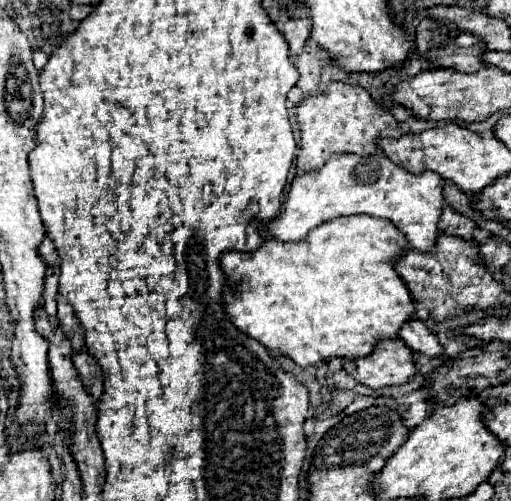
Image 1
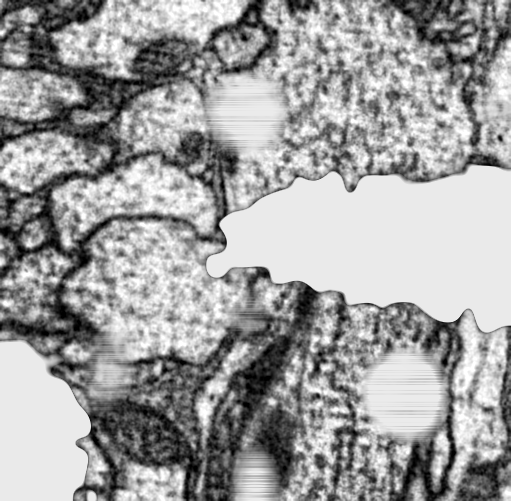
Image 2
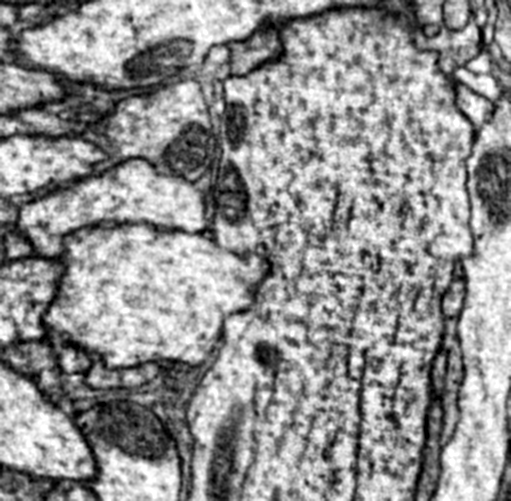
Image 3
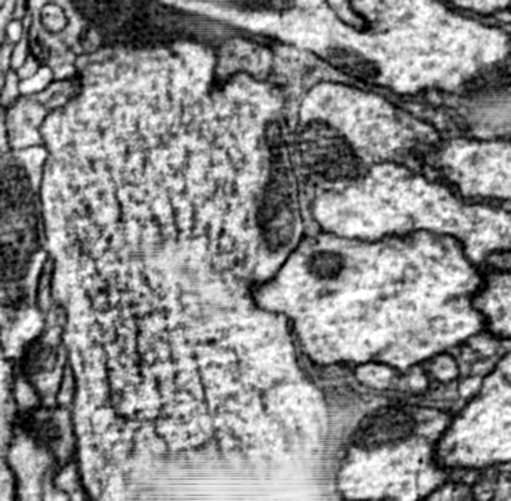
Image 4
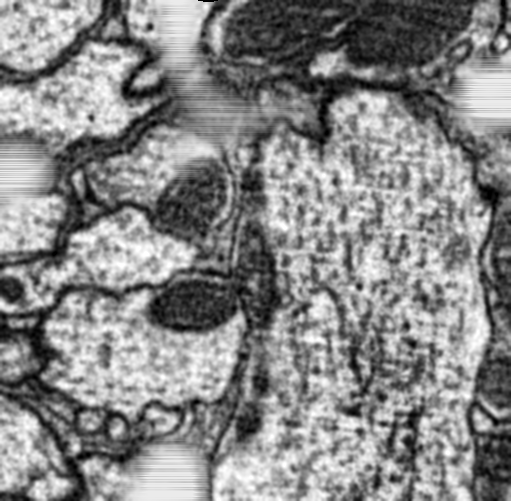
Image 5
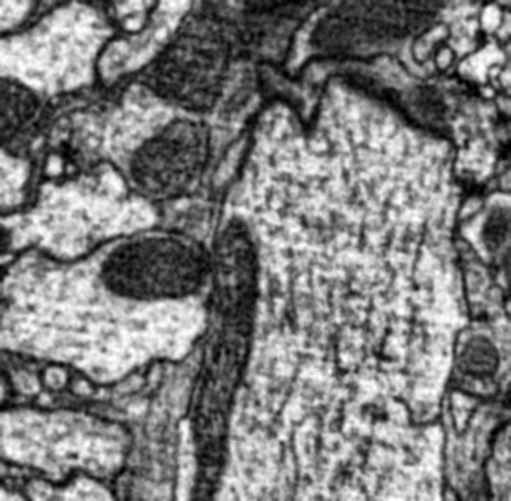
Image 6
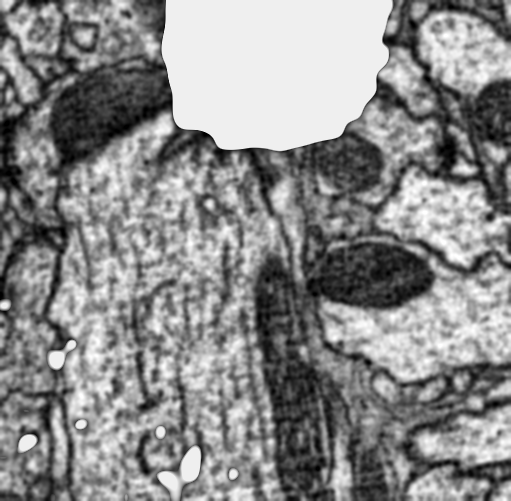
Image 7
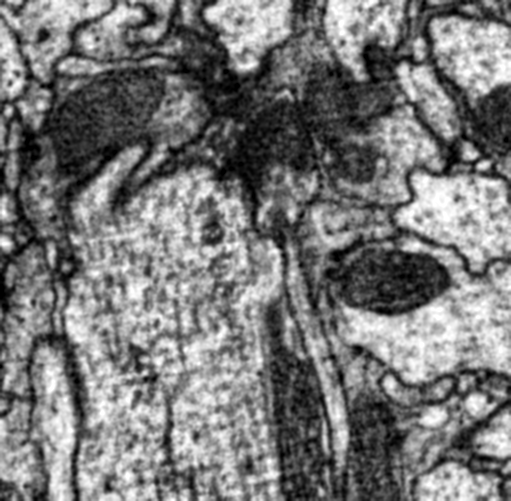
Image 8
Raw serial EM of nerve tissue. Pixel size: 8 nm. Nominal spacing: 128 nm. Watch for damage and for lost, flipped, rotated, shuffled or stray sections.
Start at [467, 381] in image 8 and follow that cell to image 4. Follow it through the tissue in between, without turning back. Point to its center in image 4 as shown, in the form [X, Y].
[443, 367]

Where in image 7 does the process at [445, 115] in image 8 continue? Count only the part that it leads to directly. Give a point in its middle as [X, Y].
[394, 65]

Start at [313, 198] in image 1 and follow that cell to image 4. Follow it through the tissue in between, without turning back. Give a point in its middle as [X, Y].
[391, 200]

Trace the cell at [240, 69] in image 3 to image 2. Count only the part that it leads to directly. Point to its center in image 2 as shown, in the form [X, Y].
[238, 47]

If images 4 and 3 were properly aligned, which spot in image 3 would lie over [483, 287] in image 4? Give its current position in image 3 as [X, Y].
[27, 287]

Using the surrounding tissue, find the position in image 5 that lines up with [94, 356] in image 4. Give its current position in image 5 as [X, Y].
[444, 383]

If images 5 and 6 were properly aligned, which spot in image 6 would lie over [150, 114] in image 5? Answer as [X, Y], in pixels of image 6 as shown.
[137, 71]

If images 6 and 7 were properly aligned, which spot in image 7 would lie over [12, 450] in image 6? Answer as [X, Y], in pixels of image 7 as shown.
[498, 450]

